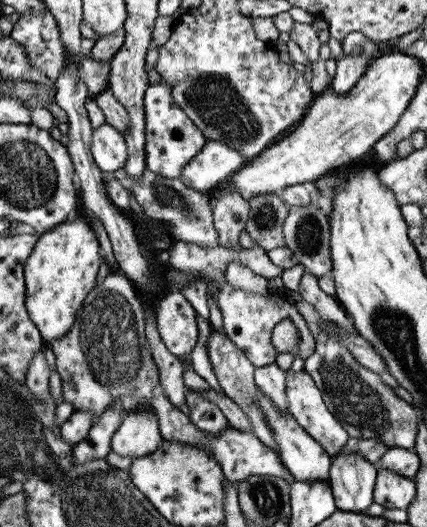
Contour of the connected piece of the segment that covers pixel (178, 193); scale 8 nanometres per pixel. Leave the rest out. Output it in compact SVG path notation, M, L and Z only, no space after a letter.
M147 168L143 170L143 176L135 184L129 182L124 169L105 174L104 181L111 177L117 177L117 181L135 195L135 199L143 207L143 213L148 216L150 223L161 220L168 222L171 225L171 234L176 241L193 242L203 248L219 247L219 233L213 221L213 197L210 193L188 187L178 177L162 177Z

